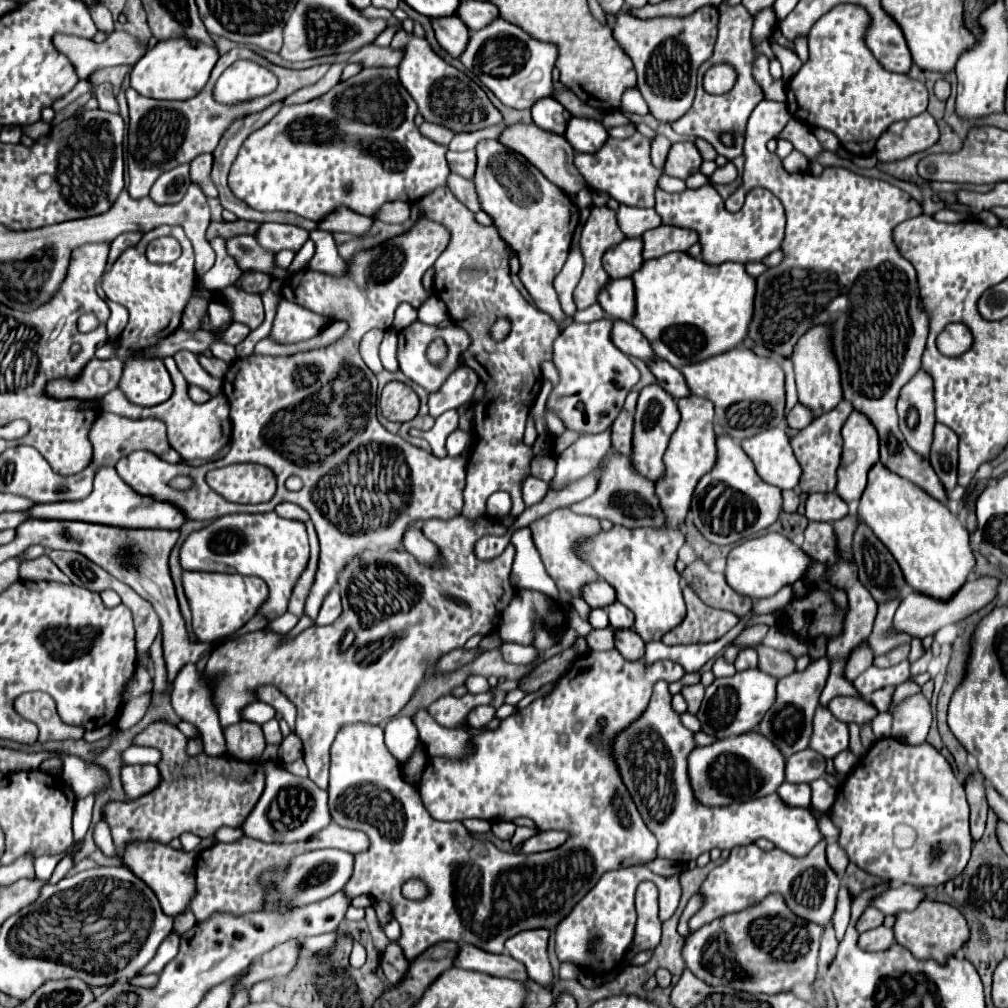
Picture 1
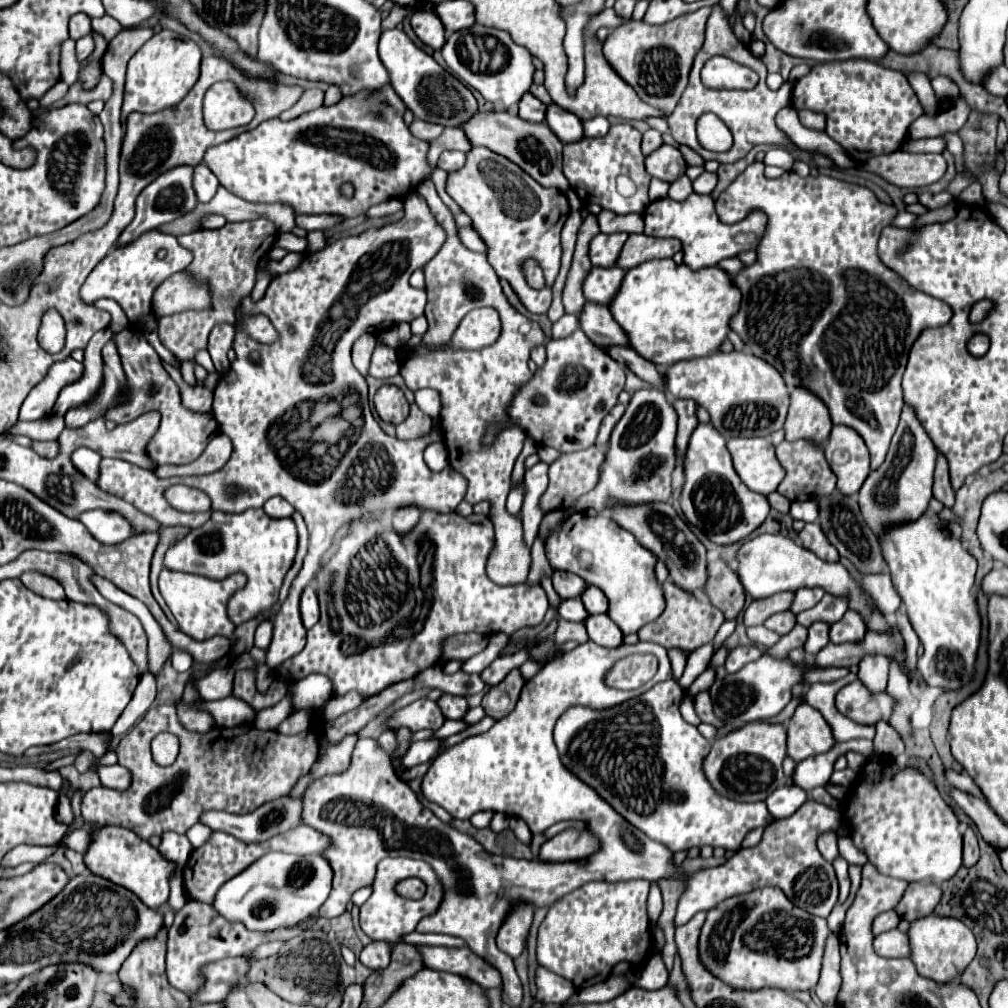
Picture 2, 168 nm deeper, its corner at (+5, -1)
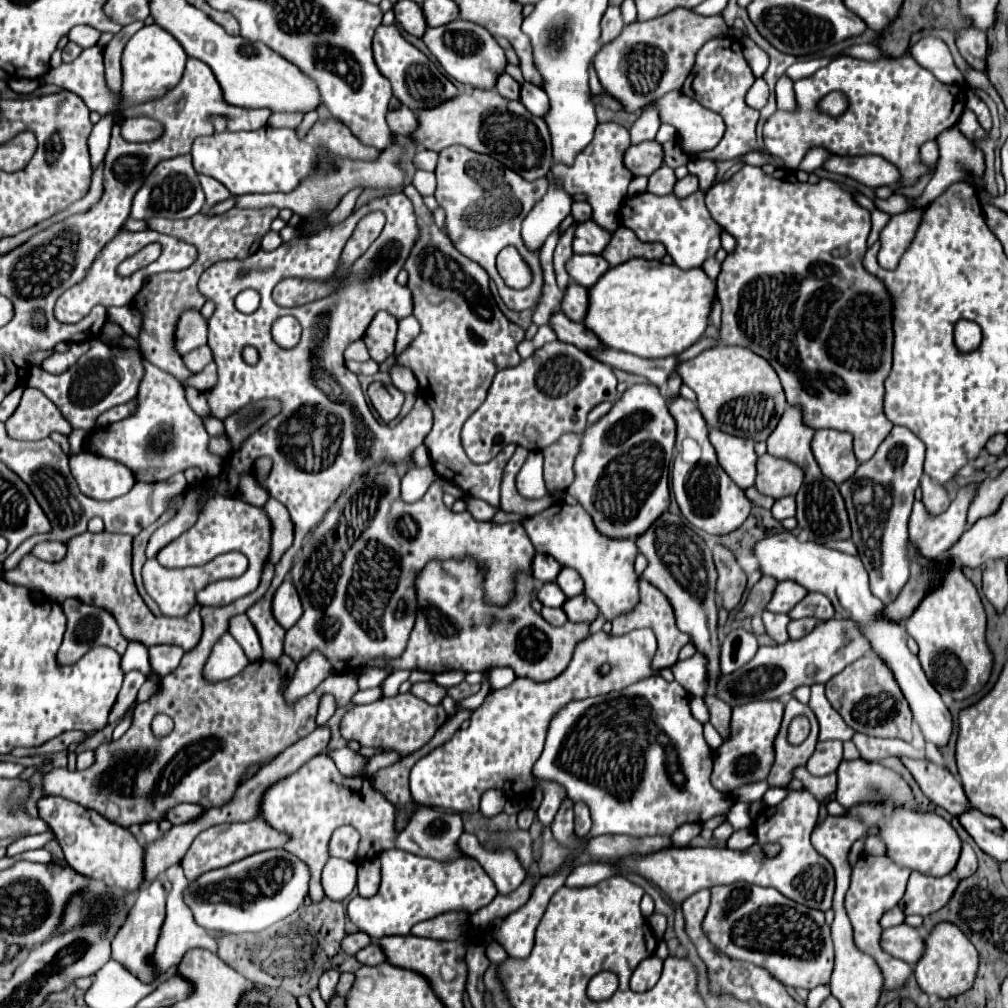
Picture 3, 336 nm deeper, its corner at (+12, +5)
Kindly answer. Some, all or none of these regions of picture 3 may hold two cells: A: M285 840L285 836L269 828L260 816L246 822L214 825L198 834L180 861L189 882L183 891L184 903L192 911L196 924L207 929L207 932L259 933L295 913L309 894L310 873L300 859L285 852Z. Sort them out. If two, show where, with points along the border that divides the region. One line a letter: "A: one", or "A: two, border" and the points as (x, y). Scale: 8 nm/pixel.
A: two, border (282, 848), (276, 847), (260, 850), (235, 860), (230, 864), (202, 872), (189, 882)

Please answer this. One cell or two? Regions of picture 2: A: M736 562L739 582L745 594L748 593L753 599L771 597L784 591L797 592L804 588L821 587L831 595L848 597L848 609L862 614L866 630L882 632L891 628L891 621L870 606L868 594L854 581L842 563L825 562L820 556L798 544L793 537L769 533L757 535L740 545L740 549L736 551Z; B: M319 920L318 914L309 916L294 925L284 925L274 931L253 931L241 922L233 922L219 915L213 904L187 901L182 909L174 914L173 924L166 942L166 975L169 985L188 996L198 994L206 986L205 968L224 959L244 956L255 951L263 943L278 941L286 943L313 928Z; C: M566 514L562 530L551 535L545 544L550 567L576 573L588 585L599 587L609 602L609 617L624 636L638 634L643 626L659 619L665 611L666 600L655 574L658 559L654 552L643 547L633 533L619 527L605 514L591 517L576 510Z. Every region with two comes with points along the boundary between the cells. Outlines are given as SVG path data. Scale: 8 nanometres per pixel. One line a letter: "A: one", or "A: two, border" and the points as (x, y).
A: one
B: one
C: one

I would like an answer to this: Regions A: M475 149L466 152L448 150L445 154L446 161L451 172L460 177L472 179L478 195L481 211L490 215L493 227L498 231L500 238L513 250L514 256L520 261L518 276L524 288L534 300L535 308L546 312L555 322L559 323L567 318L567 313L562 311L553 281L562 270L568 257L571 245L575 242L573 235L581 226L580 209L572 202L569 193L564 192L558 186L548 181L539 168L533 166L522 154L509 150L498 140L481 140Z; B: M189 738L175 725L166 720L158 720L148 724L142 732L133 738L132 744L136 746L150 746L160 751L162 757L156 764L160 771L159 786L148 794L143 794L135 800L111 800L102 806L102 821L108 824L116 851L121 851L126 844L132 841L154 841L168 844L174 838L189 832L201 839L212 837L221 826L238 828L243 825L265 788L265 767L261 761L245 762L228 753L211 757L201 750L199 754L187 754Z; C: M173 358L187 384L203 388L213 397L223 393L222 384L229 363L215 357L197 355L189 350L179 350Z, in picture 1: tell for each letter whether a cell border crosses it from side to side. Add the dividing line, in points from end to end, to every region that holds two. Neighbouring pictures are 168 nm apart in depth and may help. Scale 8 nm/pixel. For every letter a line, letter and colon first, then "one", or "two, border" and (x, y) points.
A: two, border (475, 149), (476, 164), (471, 178)
B: one
C: two, border (199, 355), (199, 363), (211, 375), (222, 379)

